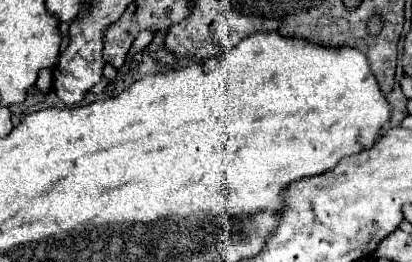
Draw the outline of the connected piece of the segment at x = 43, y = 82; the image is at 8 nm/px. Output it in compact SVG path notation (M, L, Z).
M50 68L40 70L40 74L38 74L38 82L36 82L36 88L38 88L40 92L48 92L48 90L52 88L52 70L50 70Z

